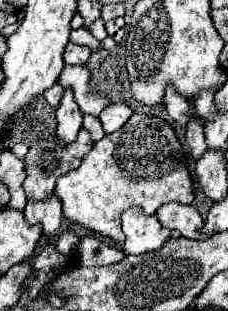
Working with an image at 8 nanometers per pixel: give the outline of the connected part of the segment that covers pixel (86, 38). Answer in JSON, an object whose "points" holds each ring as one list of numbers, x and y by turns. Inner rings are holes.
{"points":[[84,27,72,30,70,32,69,40,78,45,88,46,92,52,100,52,103,50,100,46,100,42]]}

